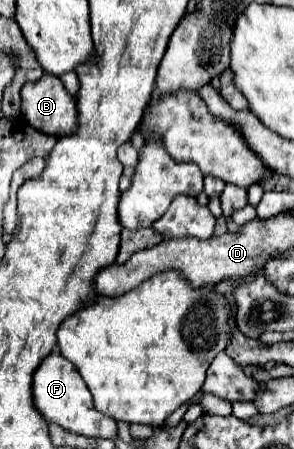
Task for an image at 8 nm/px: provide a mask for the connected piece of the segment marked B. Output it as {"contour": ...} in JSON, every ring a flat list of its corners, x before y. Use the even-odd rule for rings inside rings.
{"contour":[[46,73,42,79,26,83,20,91,20,97,20,113,34,129,54,137,74,131,78,121,76,103,58,77]]}

